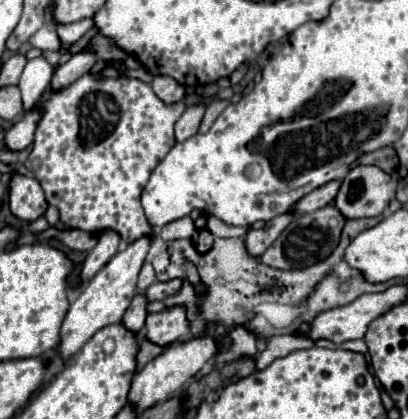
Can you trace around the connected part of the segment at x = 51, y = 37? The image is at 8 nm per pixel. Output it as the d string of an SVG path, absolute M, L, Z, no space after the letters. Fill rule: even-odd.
M43 26L41 30L37 30L31 40L29 40L35 48L39 50L53 50L53 52L59 52L61 50L61 38L57 36L55 28L51 26Z

